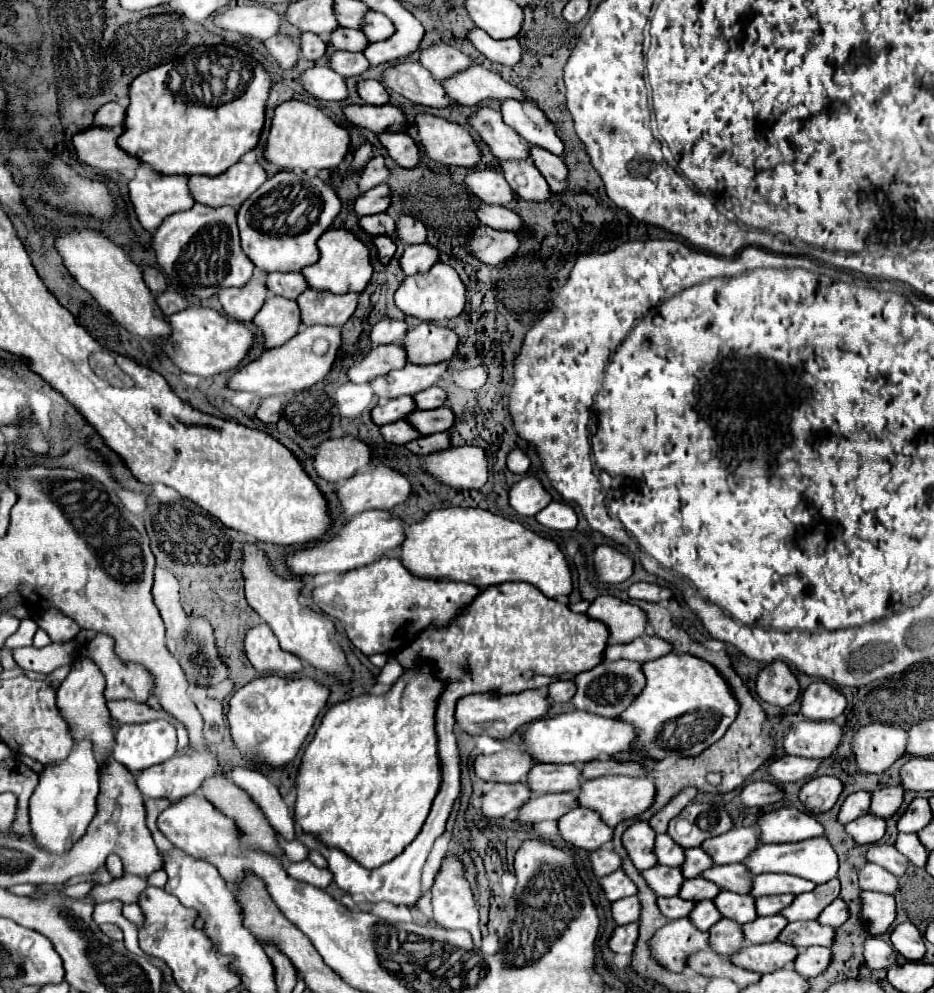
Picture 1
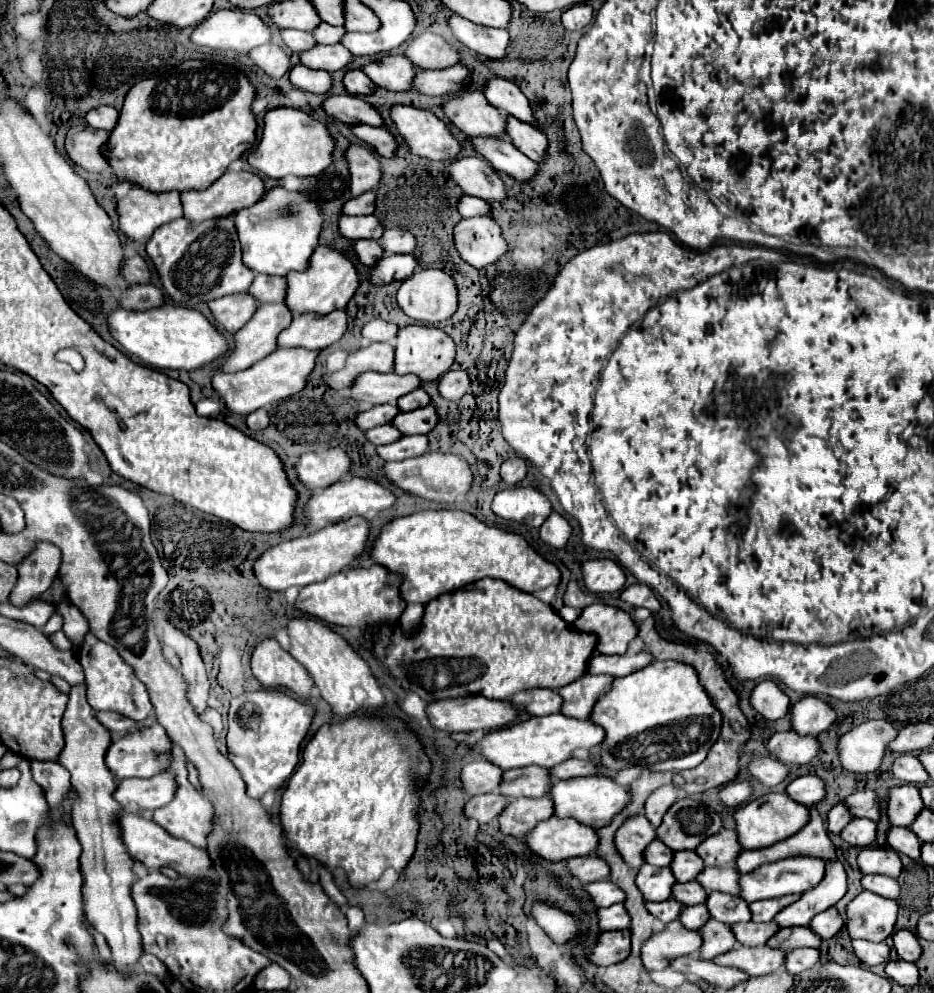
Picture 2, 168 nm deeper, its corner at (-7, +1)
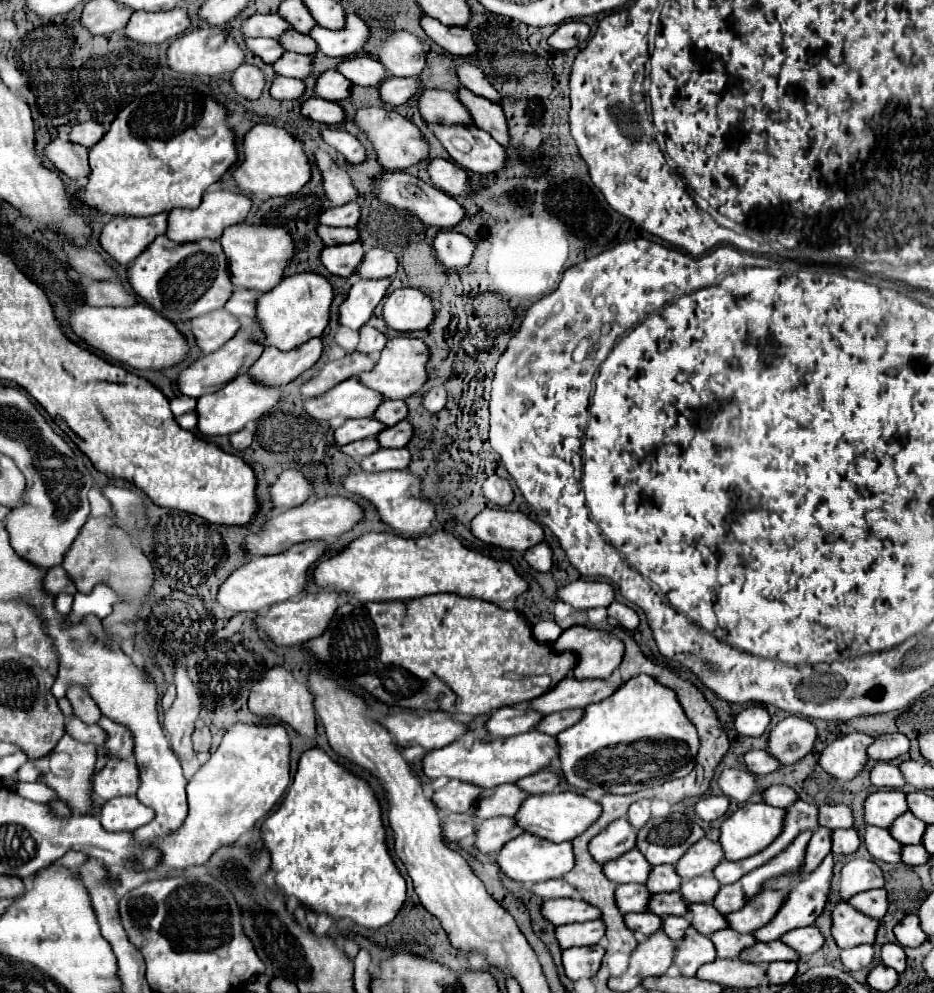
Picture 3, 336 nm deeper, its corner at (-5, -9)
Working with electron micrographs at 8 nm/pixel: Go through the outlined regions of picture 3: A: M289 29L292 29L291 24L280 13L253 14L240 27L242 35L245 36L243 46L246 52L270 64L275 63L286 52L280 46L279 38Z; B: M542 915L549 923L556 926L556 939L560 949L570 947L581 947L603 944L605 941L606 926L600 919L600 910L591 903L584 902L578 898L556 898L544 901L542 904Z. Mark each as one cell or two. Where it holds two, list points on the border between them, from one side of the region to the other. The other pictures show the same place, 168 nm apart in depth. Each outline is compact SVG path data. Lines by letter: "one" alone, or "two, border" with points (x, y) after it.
A: two, border (245, 38), (256, 36), (278, 38)
B: two, border (599, 919), (593, 918), (591, 920), (558, 924), (556, 926)

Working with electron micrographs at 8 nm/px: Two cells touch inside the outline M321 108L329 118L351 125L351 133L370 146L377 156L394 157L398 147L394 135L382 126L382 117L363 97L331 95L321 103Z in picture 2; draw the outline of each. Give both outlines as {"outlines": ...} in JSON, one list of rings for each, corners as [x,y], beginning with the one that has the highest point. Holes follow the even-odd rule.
{"outlines":[[[[351,94],[331,95],[321,103],[323,112],[334,120],[347,125],[358,123],[381,127],[384,121],[377,110],[363,97]]],[[[358,123],[351,126],[351,133],[363,141],[366,146],[370,146],[377,156],[383,158],[394,157],[398,147],[394,135],[389,130],[381,127]]]]}

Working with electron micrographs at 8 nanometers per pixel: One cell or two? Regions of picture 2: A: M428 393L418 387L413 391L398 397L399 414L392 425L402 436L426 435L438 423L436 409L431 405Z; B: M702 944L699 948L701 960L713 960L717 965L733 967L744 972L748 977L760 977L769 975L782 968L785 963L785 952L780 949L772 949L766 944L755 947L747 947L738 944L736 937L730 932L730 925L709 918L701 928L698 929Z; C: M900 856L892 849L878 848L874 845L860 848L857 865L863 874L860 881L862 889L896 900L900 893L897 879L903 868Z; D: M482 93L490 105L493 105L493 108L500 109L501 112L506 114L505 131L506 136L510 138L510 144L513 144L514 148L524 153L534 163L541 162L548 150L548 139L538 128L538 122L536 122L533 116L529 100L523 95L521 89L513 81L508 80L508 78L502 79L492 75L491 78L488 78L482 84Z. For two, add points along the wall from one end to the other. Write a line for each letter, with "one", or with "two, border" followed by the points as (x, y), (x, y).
A: two, border (429, 404), (414, 408), (400, 412)
B: two, border (738, 944), (736, 947), (717, 954), (712, 959)
C: two, border (863, 875), (888, 875), (896, 880)
D: two, border (506, 114), (511, 113), (521, 120), (528, 121), (537, 126)

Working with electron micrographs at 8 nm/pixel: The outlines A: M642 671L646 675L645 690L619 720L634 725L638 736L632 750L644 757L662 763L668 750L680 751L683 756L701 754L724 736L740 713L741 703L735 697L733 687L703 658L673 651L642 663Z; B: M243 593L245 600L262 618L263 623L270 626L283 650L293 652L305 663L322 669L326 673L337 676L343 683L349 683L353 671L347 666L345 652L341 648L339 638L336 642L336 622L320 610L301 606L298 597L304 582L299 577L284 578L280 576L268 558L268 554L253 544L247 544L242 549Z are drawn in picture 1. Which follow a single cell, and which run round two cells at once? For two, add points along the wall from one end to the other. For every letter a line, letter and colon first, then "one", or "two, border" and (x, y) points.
A: one
B: one

